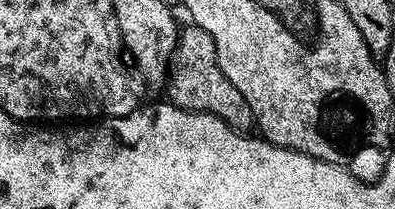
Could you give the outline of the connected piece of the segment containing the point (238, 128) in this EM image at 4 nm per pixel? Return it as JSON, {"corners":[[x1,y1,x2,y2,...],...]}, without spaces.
{"corners":[[194,22,180,27,179,41,173,50,167,72,166,99,175,107,190,112,204,112,221,118,235,132,250,133,255,128,255,115,249,110,249,102,245,102,241,90,225,78,221,66,217,62,217,46,213,46,213,38,201,26]]}

